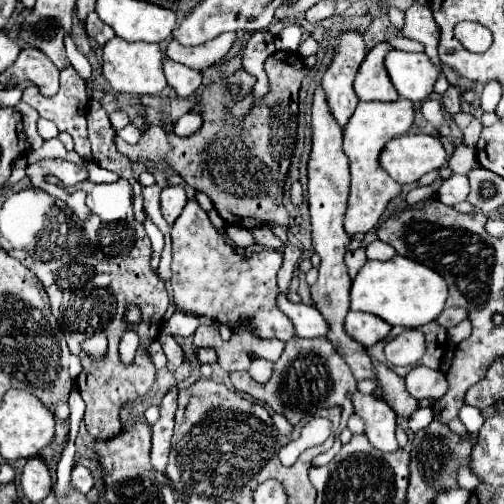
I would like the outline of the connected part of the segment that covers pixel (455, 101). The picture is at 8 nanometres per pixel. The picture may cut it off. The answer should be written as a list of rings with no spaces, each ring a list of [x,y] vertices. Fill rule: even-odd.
[[[449,87],[445,93],[443,93],[443,109],[447,111],[447,113],[459,113],[461,111],[461,91],[459,91],[459,87]]]

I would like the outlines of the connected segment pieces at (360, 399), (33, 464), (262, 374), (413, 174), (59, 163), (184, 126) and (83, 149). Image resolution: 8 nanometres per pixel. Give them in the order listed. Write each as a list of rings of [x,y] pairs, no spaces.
[[[359,389],[351,393],[355,413],[365,423],[365,435],[369,443],[383,453],[397,451],[395,441],[395,411],[385,401],[377,401],[373,395],[365,395]]]
[[[39,457],[27,461],[21,473],[21,491],[31,503],[39,503],[51,493],[49,467]]]
[[[253,359],[248,370],[250,376],[260,384],[265,384],[271,378],[273,372],[273,362],[267,359]]]
[[[401,135],[391,139],[381,155],[379,165],[401,185],[419,181],[425,173],[445,163],[445,149],[433,135]]]
[[[41,159],[37,163],[27,165],[27,177],[39,181],[39,177],[57,177],[65,187],[77,185],[89,177],[85,165],[75,165],[65,159]]]
[[[185,113],[177,123],[175,123],[175,133],[181,137],[189,137],[201,129],[202,117],[200,115],[191,115]]]
[[[71,65],[61,69],[61,85],[59,85],[59,91],[53,97],[43,97],[35,85],[29,85],[29,87],[23,89],[23,101],[29,103],[39,113],[39,117],[53,121],[59,131],[69,133],[73,137],[73,141],[75,141],[75,151],[85,161],[93,159],[91,157],[91,145],[89,145],[89,139],[87,139],[87,125],[85,125],[89,95],[87,95],[87,89],[85,89],[85,81],[81,79],[81,75]]]

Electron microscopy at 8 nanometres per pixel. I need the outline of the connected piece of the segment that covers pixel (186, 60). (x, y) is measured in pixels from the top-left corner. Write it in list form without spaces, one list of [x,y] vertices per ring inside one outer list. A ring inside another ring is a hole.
[[[223,33],[197,47],[183,47],[181,43],[175,43],[175,39],[171,39],[165,49],[165,55],[191,69],[203,71],[211,65],[221,63],[221,57],[225,57],[229,53],[233,41],[235,41],[235,33]]]

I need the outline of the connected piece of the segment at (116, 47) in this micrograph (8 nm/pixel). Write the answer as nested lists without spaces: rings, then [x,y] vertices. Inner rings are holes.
[[[113,37],[103,45],[103,77],[119,93],[131,95],[155,95],[167,87],[161,71],[163,51],[155,43],[129,43],[121,37]]]

